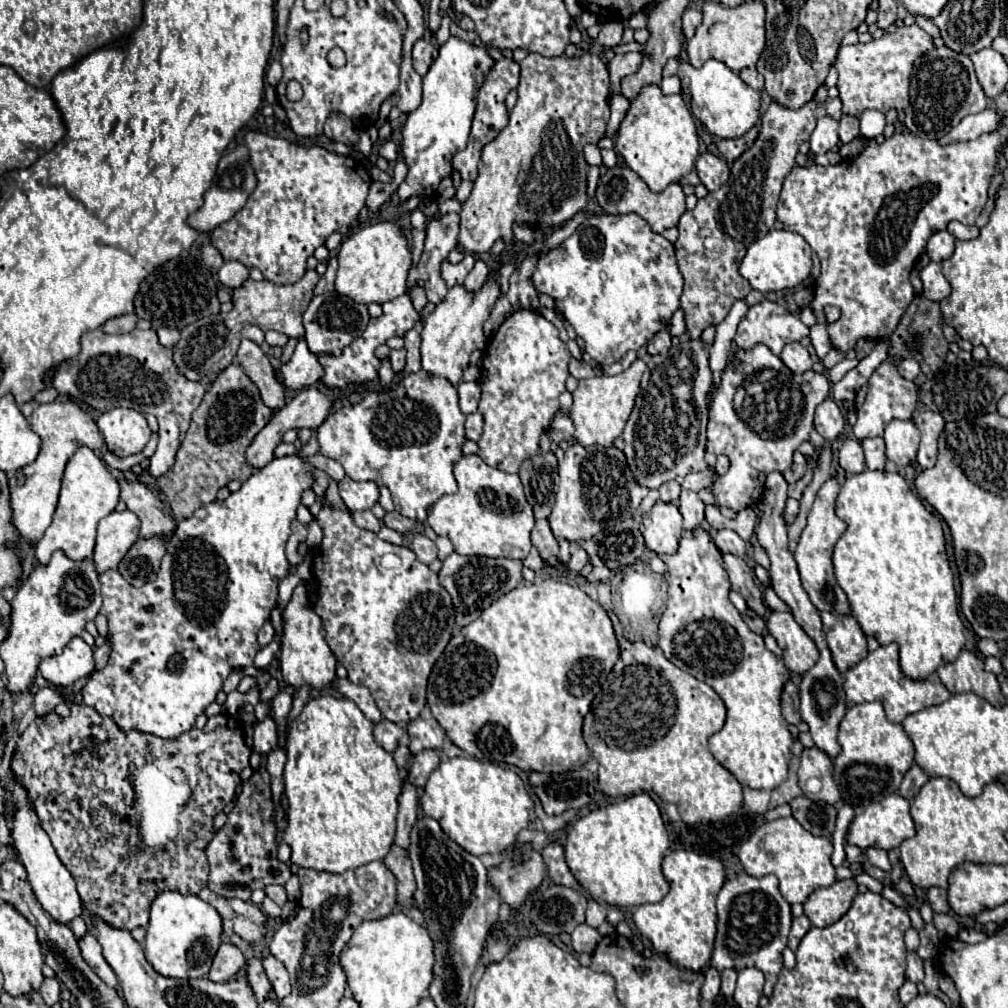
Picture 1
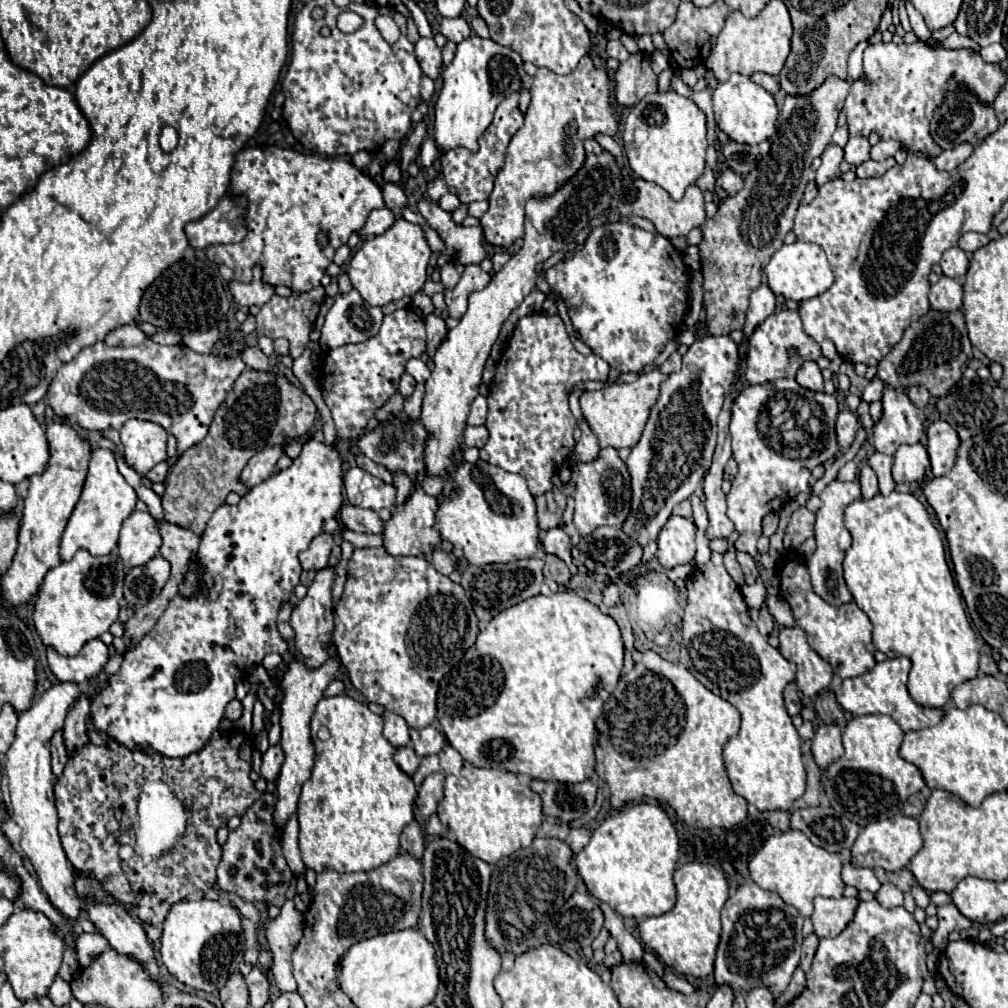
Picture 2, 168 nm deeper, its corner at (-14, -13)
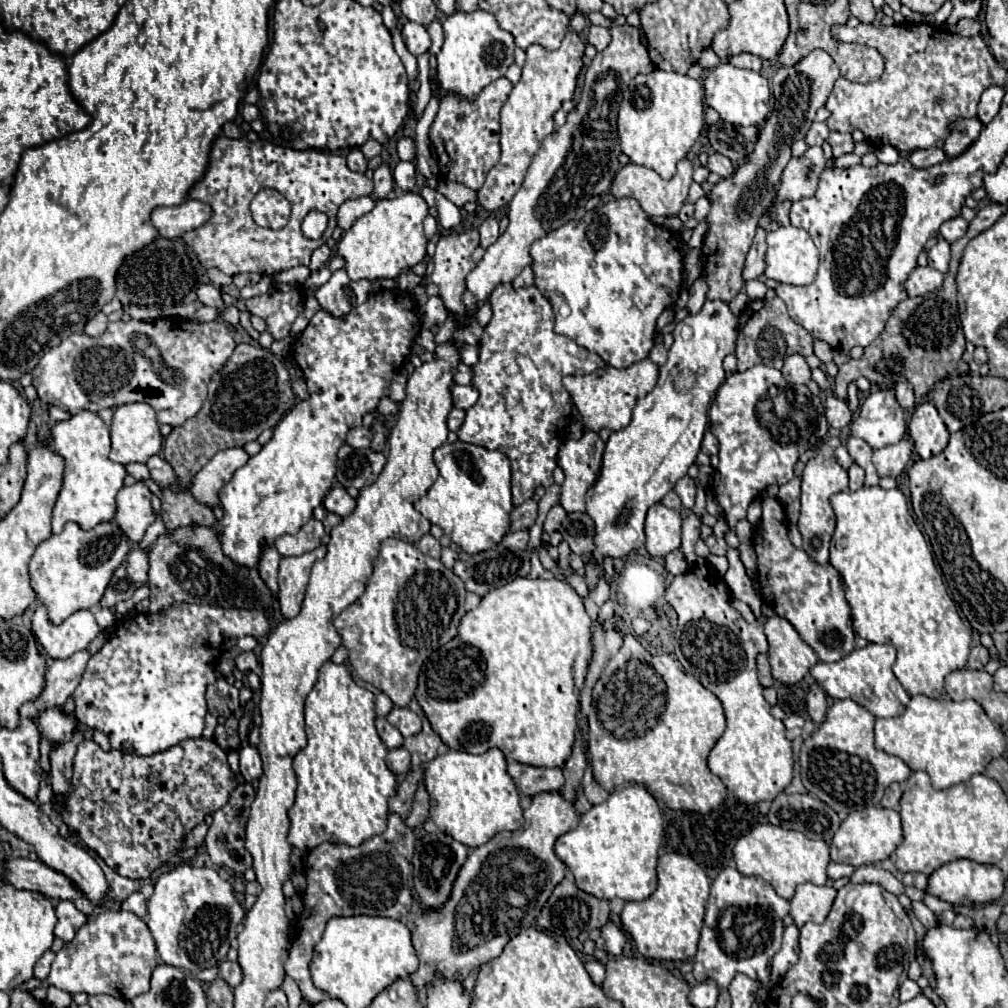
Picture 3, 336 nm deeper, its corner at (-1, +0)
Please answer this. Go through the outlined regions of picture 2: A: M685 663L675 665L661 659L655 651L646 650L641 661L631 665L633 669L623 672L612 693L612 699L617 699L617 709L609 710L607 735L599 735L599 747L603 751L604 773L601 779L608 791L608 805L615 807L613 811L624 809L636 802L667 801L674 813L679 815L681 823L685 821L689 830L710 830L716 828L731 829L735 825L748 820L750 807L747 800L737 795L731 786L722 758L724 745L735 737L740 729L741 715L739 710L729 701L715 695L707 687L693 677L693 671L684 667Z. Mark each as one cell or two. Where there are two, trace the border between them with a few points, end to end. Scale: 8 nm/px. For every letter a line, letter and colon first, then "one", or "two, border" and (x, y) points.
A: one

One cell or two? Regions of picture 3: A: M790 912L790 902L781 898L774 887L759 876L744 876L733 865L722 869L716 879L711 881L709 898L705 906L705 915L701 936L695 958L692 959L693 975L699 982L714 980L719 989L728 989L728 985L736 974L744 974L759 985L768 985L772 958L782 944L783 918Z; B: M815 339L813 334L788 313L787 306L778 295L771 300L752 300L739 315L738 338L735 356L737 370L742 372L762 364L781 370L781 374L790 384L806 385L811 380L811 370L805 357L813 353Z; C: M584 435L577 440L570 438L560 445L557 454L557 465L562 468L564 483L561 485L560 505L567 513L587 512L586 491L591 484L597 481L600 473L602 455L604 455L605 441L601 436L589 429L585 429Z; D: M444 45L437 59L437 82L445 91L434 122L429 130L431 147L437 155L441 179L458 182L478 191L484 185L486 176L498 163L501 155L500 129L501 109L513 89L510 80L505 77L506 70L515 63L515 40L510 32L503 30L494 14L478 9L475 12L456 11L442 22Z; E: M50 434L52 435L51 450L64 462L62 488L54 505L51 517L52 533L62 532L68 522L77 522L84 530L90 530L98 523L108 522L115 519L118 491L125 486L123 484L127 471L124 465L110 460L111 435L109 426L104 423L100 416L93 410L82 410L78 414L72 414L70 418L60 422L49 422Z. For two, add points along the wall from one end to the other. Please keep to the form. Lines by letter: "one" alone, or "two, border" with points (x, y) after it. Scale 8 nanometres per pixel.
A: one
B: two, border (804, 357), (799, 353), (792, 353), (783, 362), (781, 369)
C: one
D: two, border (504, 77), (498, 77), (488, 83), (473, 98), (445, 93)
E: one

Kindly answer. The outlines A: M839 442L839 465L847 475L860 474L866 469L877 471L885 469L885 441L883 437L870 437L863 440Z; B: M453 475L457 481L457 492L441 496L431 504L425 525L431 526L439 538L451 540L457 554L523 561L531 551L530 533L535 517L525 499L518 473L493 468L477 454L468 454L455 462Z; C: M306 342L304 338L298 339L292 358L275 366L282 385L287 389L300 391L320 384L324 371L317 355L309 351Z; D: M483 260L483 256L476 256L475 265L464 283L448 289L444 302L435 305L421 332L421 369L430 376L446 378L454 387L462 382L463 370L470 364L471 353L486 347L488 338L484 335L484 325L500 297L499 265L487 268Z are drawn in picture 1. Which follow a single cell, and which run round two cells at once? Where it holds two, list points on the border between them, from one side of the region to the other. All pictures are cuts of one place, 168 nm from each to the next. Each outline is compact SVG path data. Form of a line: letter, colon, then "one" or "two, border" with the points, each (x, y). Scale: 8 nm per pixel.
A: two, border (860, 441), (863, 455), (866, 468)
B: one
C: one
D: two, border (492, 268), (476, 290), (469, 290), (464, 285), (461, 285)

